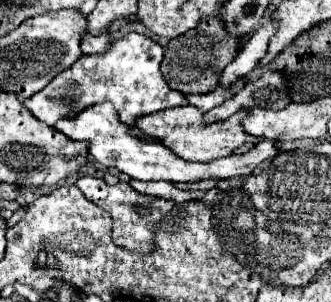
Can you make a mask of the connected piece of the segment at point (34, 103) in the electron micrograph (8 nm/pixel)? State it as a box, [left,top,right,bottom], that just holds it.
[24,32,188,128]

